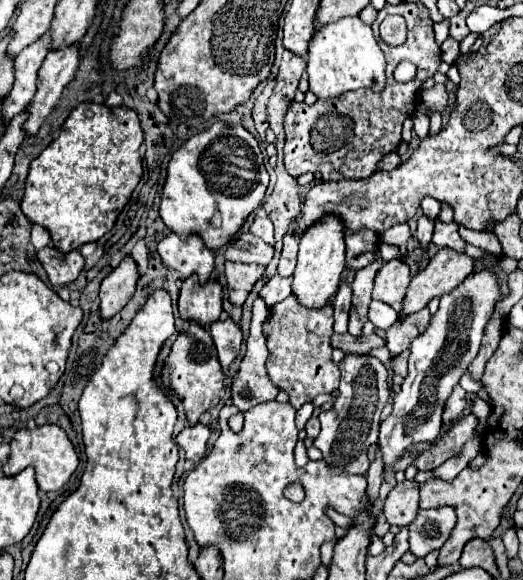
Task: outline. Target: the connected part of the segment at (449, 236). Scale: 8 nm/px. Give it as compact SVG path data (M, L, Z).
M437 220L435 222L435 232L433 232L433 238L431 238L431 244L429 244L429 256L435 256L435 252L439 252L445 246L449 246L457 252L463 252L465 250L465 240L459 236L455 222L445 224L445 222Z

